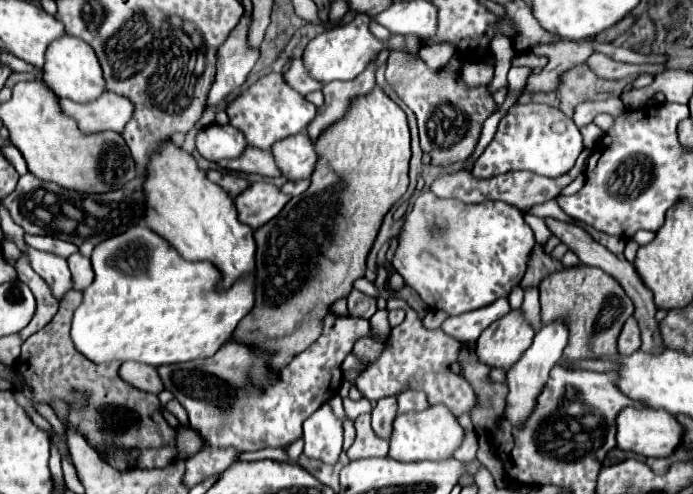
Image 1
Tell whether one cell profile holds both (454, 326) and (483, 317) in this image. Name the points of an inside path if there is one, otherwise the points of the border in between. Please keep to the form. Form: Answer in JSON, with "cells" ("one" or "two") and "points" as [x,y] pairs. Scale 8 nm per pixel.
{"cells":"one","points":[[454,325]]}

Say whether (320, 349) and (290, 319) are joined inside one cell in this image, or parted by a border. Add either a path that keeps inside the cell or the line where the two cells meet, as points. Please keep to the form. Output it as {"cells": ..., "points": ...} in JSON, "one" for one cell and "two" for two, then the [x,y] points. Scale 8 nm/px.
{"cells":"two","points":[[297,354],[297,352],[302,352],[305,348],[308,348],[309,344],[314,343],[321,335],[321,322]]}

